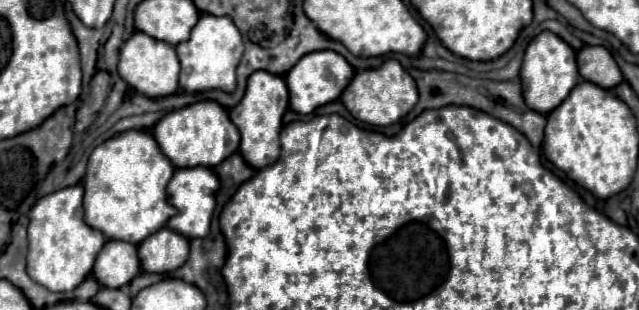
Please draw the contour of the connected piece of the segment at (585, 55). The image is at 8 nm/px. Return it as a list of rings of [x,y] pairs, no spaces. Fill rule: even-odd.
[[[585,46],[581,52],[577,52],[577,64],[583,80],[605,90],[611,90],[623,82],[623,74],[617,62],[603,46]]]

